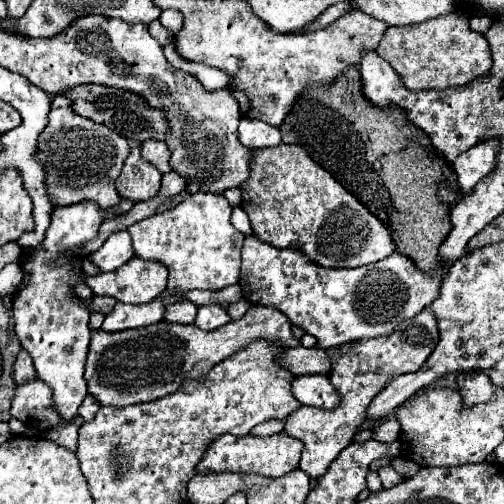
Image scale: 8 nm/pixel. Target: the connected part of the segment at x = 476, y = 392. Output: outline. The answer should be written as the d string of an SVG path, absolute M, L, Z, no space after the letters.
M466 372L458 378L458 390L466 406L488 402L494 396L494 384L486 372Z

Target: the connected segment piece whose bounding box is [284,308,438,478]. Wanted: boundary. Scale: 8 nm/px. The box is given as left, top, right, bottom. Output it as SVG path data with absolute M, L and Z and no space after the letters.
M422 310L420 314L416 314L414 318L402 320L390 336L378 336L378 338L368 338L368 340L356 340L356 342L346 342L342 346L334 346L330 350L330 358L332 358L332 370L328 374L336 394L340 396L340 404L334 410L322 410L322 408L312 408L312 406L300 406L296 408L288 418L286 418L286 428L284 432L288 436L298 438L304 444L302 450L302 460L300 460L300 468L310 476L310 478L320 478L326 468L330 466L330 462L354 440L356 432L362 428L362 424L368 420L368 404L372 402L372 398L384 390L384 386L400 374L406 372L416 372L422 368L424 360L432 354L432 350L436 348L436 340L438 340L438 322L436 316L430 310Z

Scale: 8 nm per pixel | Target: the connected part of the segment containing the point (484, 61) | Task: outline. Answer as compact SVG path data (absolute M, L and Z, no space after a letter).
M456 12L442 14L412 26L390 26L376 50L402 78L410 90L450 88L484 76L492 68L488 40L470 30L468 18Z

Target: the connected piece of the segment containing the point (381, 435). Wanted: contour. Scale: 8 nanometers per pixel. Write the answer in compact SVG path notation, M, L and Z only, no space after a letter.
M396 418L386 420L386 422L378 424L376 428L372 428L372 434L374 434L374 440L384 442L384 444L392 444L392 442L396 442L398 436L400 436L400 424L398 424Z

